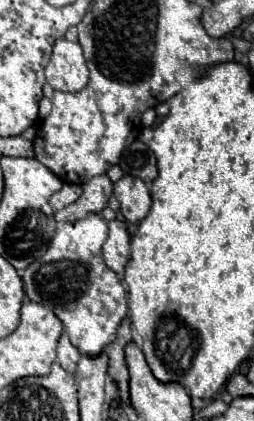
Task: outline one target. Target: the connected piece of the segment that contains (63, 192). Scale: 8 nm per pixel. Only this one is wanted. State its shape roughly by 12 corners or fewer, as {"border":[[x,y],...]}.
{"border":[[66,183],[50,197],[54,209],[74,203],[80,185]]}

